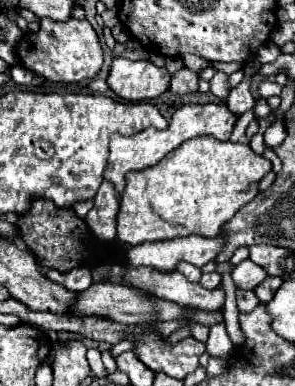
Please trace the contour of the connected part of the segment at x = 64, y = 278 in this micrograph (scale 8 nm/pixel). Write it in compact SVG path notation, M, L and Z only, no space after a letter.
M79 267L79 269L73 269L73 271L69 271L69 273L59 273L59 271L55 271L55 269L45 269L43 273L45 273L47 279L51 279L51 281L55 281L55 283L59 283L59 285L63 285L65 289L75 291L75 293L85 291L85 289L93 283L91 271L89 271L87 267Z

